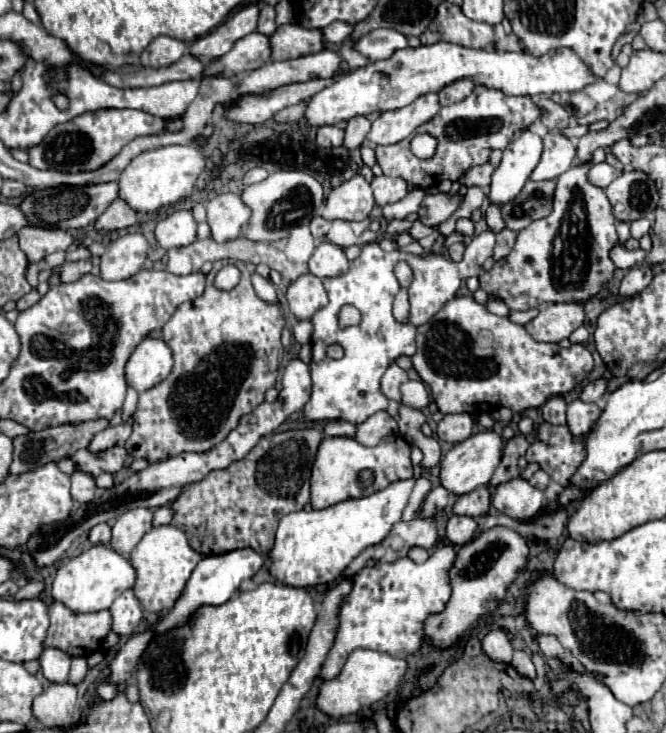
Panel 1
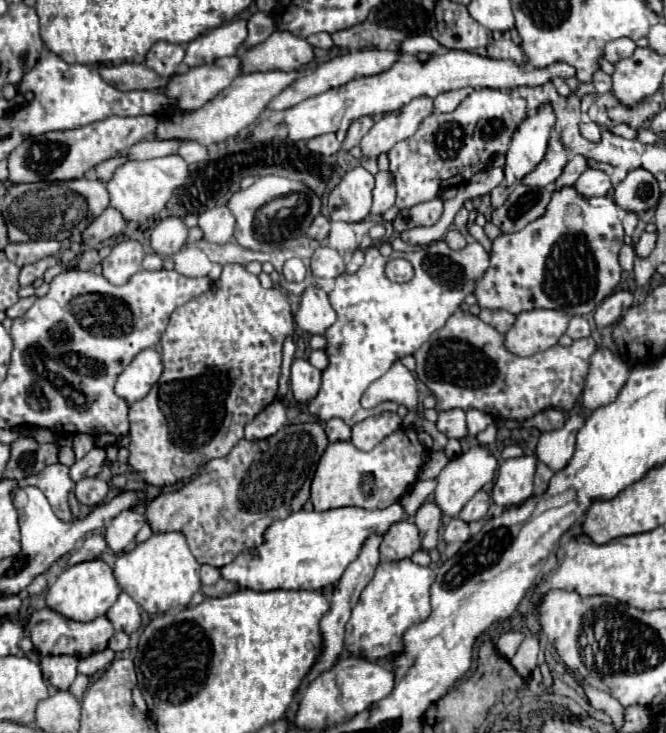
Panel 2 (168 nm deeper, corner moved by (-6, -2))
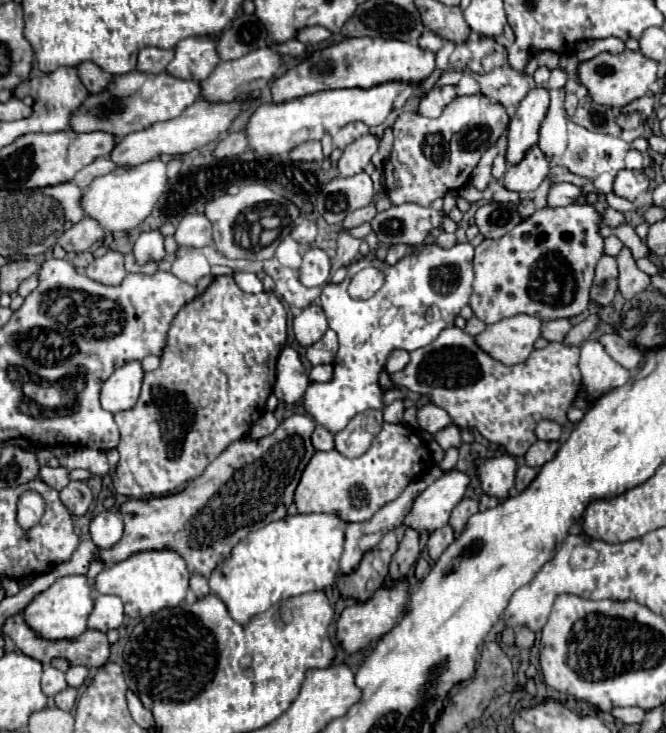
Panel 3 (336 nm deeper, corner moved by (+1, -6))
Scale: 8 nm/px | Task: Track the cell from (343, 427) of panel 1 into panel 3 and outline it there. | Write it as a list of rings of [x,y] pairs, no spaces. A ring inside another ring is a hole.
[[[318,426],[314,432],[312,432],[312,446],[314,450],[332,450],[334,448],[334,434],[330,434],[326,428]]]

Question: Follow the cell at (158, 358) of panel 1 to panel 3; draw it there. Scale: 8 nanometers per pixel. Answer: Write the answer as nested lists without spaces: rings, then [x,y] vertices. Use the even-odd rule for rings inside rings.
[[[128,362],[118,368],[100,390],[100,404],[104,410],[116,414],[132,408],[140,396],[144,370],[140,362]]]

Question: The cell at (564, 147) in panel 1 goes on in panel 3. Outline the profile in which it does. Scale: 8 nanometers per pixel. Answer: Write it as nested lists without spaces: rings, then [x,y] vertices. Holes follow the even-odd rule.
[[[532,146],[520,164],[508,166],[508,172],[502,180],[504,188],[514,190],[514,192],[530,192],[540,186],[540,182],[548,176],[550,162],[544,158],[538,146]]]

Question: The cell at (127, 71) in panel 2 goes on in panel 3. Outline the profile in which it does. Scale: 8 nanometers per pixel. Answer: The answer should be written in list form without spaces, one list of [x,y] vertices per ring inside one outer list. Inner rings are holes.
[[[84,62],[76,66],[80,82],[88,88],[88,92],[102,92],[106,88],[106,84],[110,82],[110,74],[106,74],[104,70],[100,70],[94,62]]]

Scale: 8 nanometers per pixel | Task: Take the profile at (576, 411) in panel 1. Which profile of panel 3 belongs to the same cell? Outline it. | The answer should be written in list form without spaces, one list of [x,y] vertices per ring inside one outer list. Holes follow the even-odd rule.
[[[538,440],[534,442],[528,452],[526,452],[526,466],[532,466],[532,468],[542,468],[548,460],[554,458],[554,454],[558,452],[560,448],[560,442],[544,442],[544,440]]]

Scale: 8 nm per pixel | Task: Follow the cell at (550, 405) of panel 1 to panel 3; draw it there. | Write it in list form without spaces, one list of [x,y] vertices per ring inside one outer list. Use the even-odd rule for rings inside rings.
[[[542,420],[538,426],[536,426],[536,436],[538,440],[560,440],[560,426],[552,420]]]

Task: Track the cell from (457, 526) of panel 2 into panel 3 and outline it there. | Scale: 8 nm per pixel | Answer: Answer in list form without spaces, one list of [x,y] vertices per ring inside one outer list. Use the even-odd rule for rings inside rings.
[[[444,526],[444,528],[440,528],[440,530],[434,530],[434,532],[430,534],[430,538],[428,538],[428,544],[426,544],[428,556],[430,556],[432,560],[438,560],[438,558],[442,556],[442,552],[444,552],[452,542],[454,542],[454,530],[452,530],[450,526]]]

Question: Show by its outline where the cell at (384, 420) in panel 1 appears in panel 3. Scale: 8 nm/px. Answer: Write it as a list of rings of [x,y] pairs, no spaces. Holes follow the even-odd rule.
[[[366,410],[362,414],[356,414],[348,426],[334,436],[336,450],[348,458],[362,456],[380,432],[382,422],[382,410]]]

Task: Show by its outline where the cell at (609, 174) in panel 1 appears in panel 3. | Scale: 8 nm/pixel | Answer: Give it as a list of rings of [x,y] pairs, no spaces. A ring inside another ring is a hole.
[[[552,184],[548,192],[548,208],[558,208],[558,206],[568,206],[578,202],[582,196],[582,190],[574,184]]]

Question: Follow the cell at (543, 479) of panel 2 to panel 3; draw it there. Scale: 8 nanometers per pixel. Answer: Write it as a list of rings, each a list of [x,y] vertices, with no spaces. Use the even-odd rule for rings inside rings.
[[[520,466],[518,472],[516,472],[514,490],[516,490],[516,492],[522,492],[534,478],[536,478],[536,470],[534,470],[534,468],[530,468],[530,466]]]

